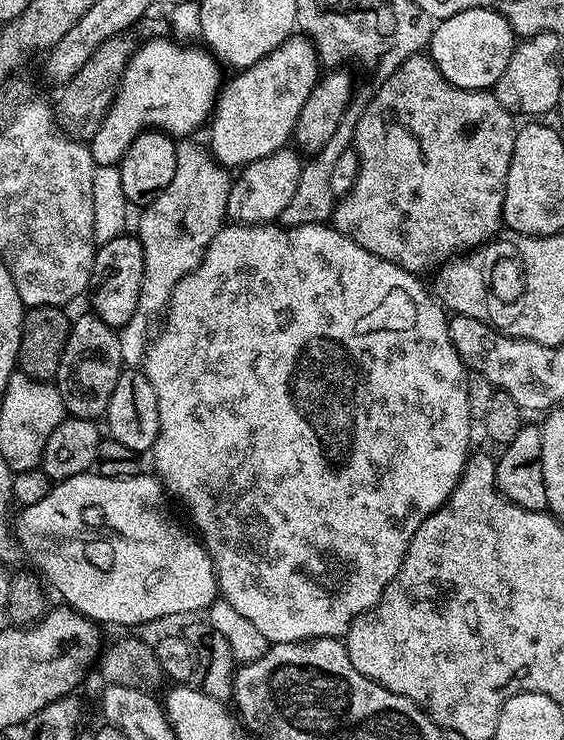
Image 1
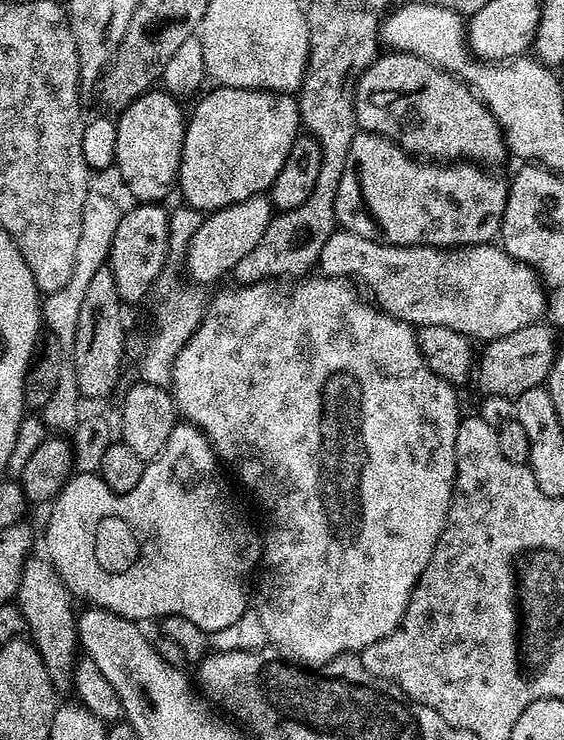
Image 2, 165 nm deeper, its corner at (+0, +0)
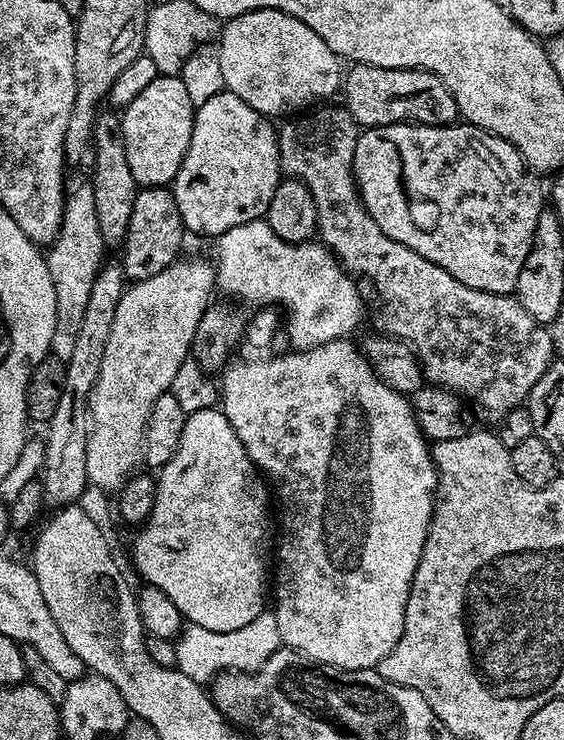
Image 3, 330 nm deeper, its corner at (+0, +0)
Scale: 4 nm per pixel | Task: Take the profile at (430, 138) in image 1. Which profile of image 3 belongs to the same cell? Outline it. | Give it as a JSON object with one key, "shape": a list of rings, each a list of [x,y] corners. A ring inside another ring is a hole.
{"shape":[[[353,63],[342,80],[342,97],[360,126],[378,124],[451,124],[457,119],[456,103],[446,86],[432,72],[420,68],[379,68]]]}

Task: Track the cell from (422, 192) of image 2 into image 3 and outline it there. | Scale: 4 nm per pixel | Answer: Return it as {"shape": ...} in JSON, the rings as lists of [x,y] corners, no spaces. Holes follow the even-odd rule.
{"shape":[[[467,122],[451,124],[378,124],[368,126],[357,135],[354,146],[354,162],[352,173],[356,179],[356,188],[360,191],[360,200],[366,206],[370,218],[378,222],[382,234],[394,238],[394,242],[402,242],[410,250],[422,254],[430,262],[442,266],[446,274],[450,274],[458,282],[470,286],[474,290],[486,290],[490,294],[507,296],[515,293],[518,286],[518,274],[522,274],[522,266],[526,262],[526,254],[530,252],[534,230],[538,226],[538,218],[546,211],[546,188],[540,185],[541,177],[531,171],[520,156],[519,150],[510,142],[492,136],[486,130],[475,128]]]}

